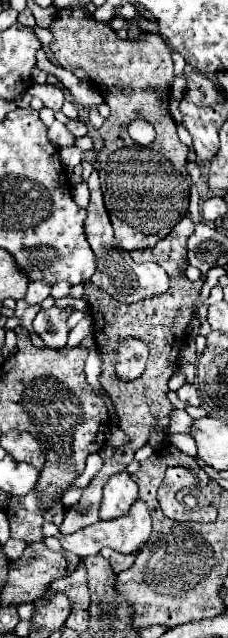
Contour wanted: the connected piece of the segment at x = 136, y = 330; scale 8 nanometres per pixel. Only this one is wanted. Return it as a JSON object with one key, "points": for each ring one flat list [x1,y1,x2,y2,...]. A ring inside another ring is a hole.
{"points":[[181,219,179,225,163,239,159,241,153,249,147,249,149,255,143,255,139,263,143,261,155,261,159,263,169,279,171,279,171,287,167,293,155,297,155,299,143,299,141,303,119,303,117,299,113,299,111,295,107,295,103,289,95,289,95,285,91,281,85,283,85,297,89,301,91,307,91,315,93,315,93,335,95,335,95,343,97,349,103,357,103,373,101,373,101,383,105,387,105,391,111,395,115,409,117,409,117,419,119,419,119,427,125,431,127,435,127,443,117,447,113,457,103,461,101,471,91,479,91,483,83,489,83,495,79,499,79,511,85,511,93,505,101,503,101,489,109,475,123,471,131,461,137,449,141,449,153,431,161,431,161,433,169,433,169,415,175,411,175,407,169,403,167,399,167,381,169,377,175,373,177,369,177,357,179,357,179,349,183,347,185,339,187,339,187,325,191,321,193,315,193,301,199,295,199,289,203,285,203,281,189,281,185,274,188,266,187,259,187,240,194,232,195,225,191,219],[127,337,137,337,141,341,147,343,149,347,149,357,146,368,142,377,142,381,119,381,117,373,115,373,115,365,117,365,117,347,121,339]]}

